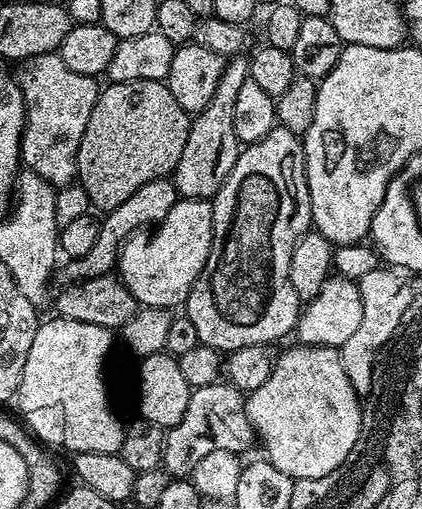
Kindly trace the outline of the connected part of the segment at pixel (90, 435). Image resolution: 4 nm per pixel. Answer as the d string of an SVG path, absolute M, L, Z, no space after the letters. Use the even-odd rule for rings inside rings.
M44 319L33 334L33 346L29 346L17 393L18 415L24 421L39 415L52 416L55 425L52 428L47 424L41 425L38 435L43 437L51 432L52 438L60 440L71 454L118 453L125 420L115 413L111 405L107 376L103 373L111 356L112 329L93 326L89 322L54 319Z

